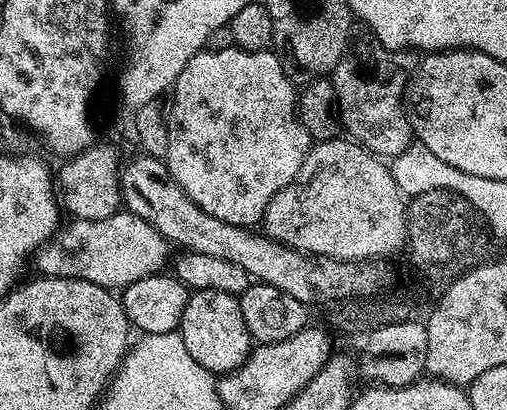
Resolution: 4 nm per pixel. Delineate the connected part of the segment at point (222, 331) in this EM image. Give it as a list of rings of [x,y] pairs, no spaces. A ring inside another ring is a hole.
[[[219,290],[194,291],[190,295],[182,312],[179,331],[191,358],[195,358],[199,366],[214,374],[241,368],[251,351],[251,337],[247,322],[243,322],[240,299]]]

